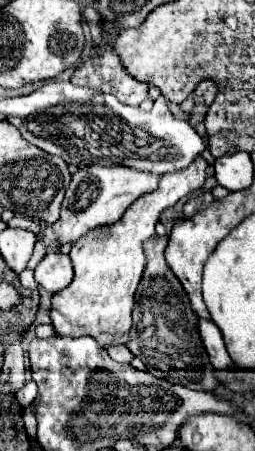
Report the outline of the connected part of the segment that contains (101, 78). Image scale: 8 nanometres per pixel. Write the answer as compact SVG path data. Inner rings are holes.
M112 43L100 57L88 59L84 65L80 65L70 81L80 87L106 91L126 105L140 105L148 97L148 85L132 79L126 73L118 55L112 51Z

